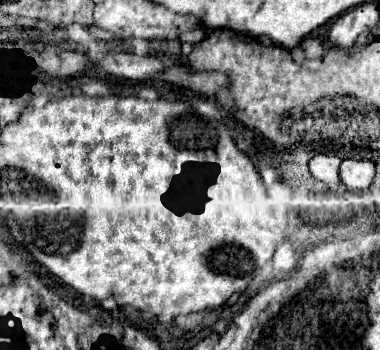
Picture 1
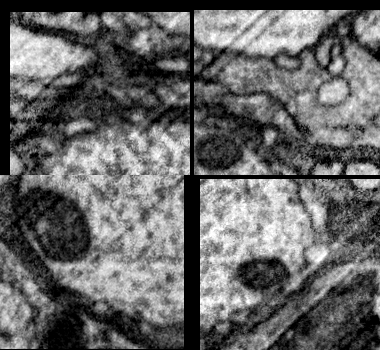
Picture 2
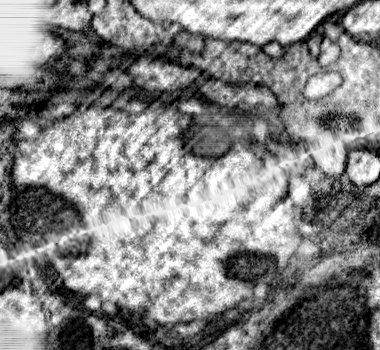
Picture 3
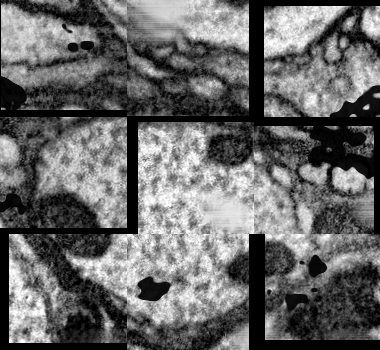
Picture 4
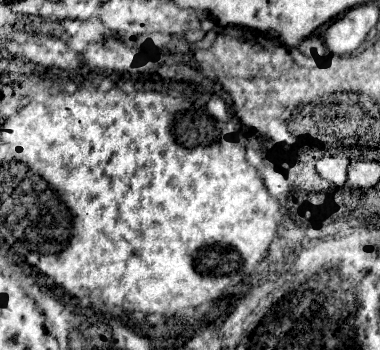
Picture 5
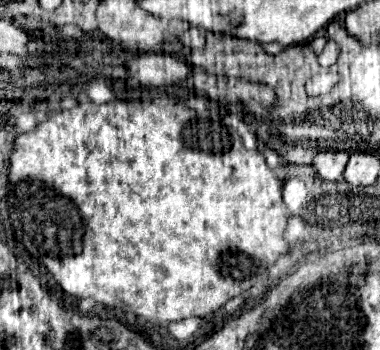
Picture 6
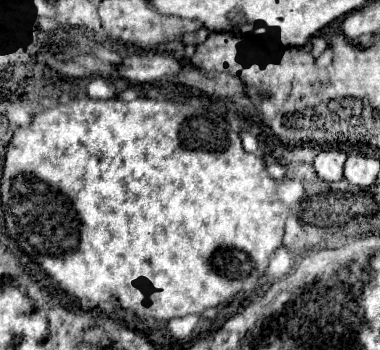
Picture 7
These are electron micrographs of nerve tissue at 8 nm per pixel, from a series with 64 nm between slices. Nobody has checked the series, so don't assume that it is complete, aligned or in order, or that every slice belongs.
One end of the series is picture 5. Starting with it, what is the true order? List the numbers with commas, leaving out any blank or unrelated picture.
5, 1, 7, 6, 3, 2, 4

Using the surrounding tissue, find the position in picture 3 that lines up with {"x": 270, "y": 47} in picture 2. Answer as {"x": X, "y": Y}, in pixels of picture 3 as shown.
{"x": 262, "y": 38}

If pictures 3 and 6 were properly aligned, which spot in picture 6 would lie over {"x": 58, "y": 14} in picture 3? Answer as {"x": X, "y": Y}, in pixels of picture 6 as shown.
{"x": 62, "y": 13}

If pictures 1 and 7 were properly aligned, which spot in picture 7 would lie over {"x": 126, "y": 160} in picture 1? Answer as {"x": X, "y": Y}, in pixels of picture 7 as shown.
{"x": 132, "y": 159}

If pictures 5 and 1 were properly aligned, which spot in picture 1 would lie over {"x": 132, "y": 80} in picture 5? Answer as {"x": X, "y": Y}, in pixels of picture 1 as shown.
{"x": 126, "y": 81}

